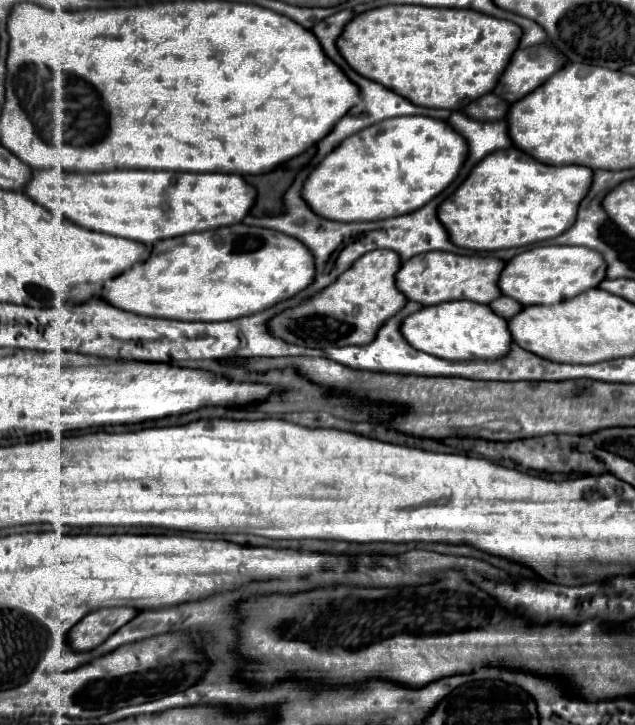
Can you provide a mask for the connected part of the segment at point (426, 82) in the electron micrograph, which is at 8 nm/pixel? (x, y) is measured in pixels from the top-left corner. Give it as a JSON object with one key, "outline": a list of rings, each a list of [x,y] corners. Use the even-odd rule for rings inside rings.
{"outline":[[[382,6],[350,20],[336,44],[358,74],[396,90],[412,104],[464,110],[468,102],[496,88],[522,36],[518,24],[476,10]]]}

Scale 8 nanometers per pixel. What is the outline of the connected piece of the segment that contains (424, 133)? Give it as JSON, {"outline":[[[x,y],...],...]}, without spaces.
{"outline":[[[400,116],[388,118],[374,124],[350,138],[346,138],[334,152],[330,152],[318,168],[308,176],[302,196],[308,200],[310,208],[328,220],[340,222],[376,221],[408,214],[428,204],[440,192],[444,192],[460,174],[468,158],[468,142],[462,134],[456,134],[452,126],[444,120],[428,116]]]}

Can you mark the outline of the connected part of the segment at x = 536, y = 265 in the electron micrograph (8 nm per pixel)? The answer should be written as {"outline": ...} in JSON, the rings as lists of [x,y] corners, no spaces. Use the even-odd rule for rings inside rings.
{"outline":[[[536,246],[514,256],[500,274],[500,290],[504,296],[516,298],[520,304],[558,304],[596,288],[606,280],[606,262],[586,246]]]}

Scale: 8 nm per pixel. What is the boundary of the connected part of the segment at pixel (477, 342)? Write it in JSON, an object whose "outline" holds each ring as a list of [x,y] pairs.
{"outline":[[[464,300],[422,308],[420,312],[414,312],[408,318],[404,318],[400,330],[404,338],[412,342],[412,346],[418,348],[420,352],[428,352],[436,358],[454,362],[476,358],[500,358],[508,354],[508,346],[512,346],[514,342],[506,318],[492,314],[490,306],[480,306]]]}

